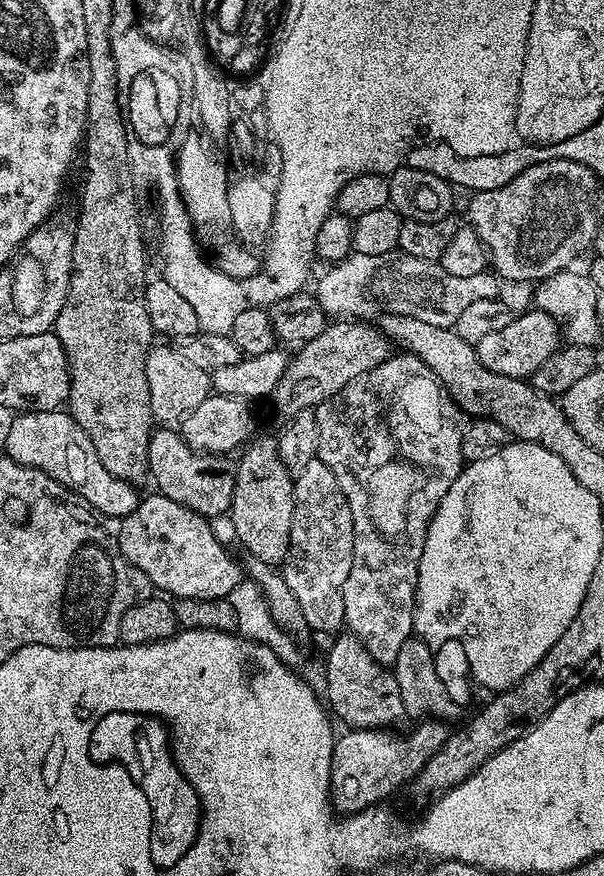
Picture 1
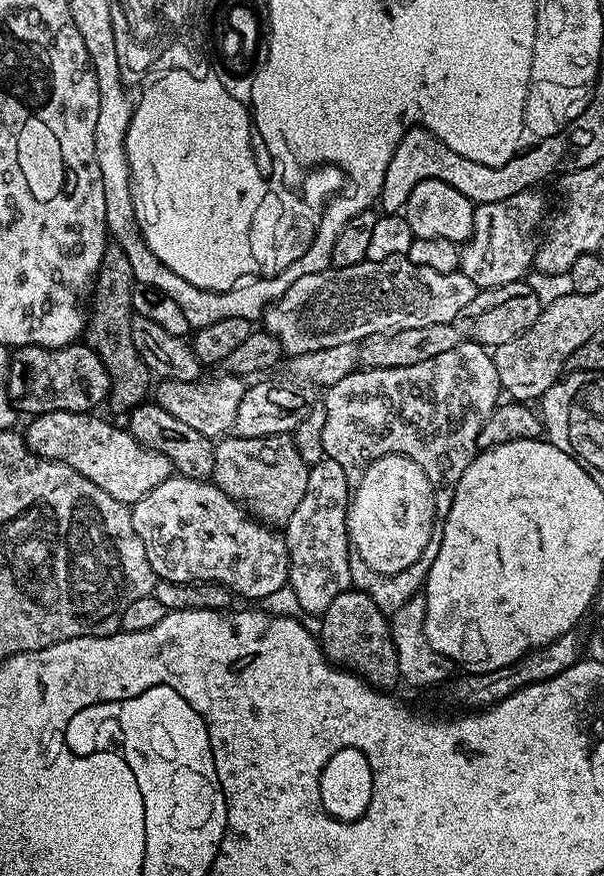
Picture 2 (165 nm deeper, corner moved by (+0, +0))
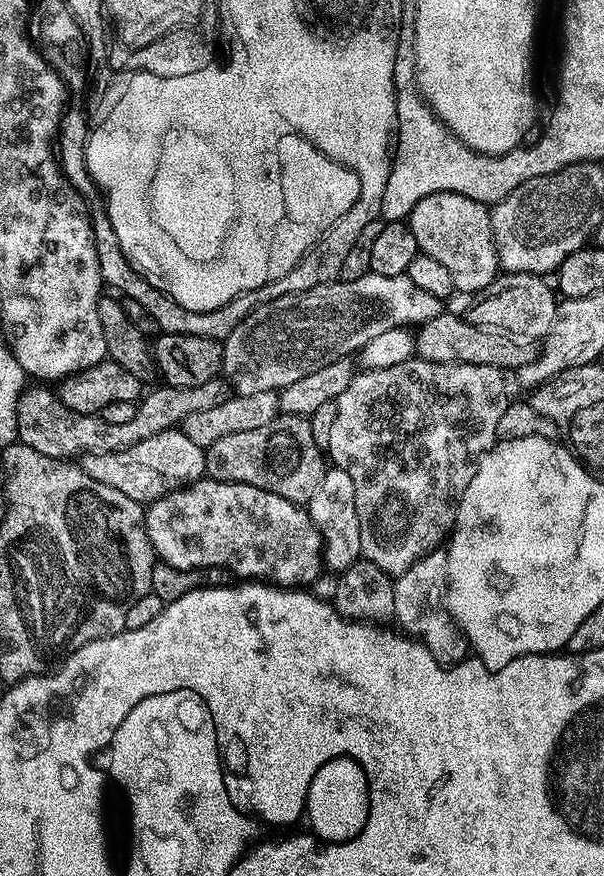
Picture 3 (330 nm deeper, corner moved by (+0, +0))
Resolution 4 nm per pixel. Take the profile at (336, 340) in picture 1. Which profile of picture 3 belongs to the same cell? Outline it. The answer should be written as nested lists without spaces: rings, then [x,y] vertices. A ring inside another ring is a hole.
[[[451,310],[441,312],[438,318],[430,318],[430,322],[419,325],[414,332],[415,355],[426,362],[477,364],[494,366],[501,370],[515,370],[532,362],[537,351],[537,341],[514,334],[498,334],[482,330],[471,324],[463,315],[455,316]]]

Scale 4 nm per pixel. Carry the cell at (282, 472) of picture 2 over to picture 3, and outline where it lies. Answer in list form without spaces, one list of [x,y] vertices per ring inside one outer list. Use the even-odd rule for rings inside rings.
[[[280,414],[276,419],[266,422],[266,426],[258,426],[258,430],[242,430],[238,434],[226,434],[226,438],[218,438],[218,442],[214,442],[205,451],[204,470],[213,480],[233,480],[235,484],[258,486],[278,494],[278,498],[286,498],[304,506],[322,482],[326,471],[326,456],[314,442],[314,434],[310,434],[310,419]]]

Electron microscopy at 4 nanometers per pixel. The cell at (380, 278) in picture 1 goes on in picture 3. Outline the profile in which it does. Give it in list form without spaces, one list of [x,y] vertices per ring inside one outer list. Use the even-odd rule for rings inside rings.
[[[369,272],[362,278],[339,279],[330,284],[314,286],[305,292],[291,292],[265,304],[259,304],[241,324],[234,326],[232,333],[222,342],[222,372],[230,381],[231,387],[241,396],[276,392],[290,386],[290,382],[298,382],[298,378],[306,378],[306,374],[314,374],[314,370],[322,370],[322,366],[330,366],[359,353],[360,348],[370,342],[370,338],[386,334],[386,330],[425,324],[430,322],[430,318],[438,318],[445,308],[445,301],[419,286],[414,286],[407,274],[383,276]]]

